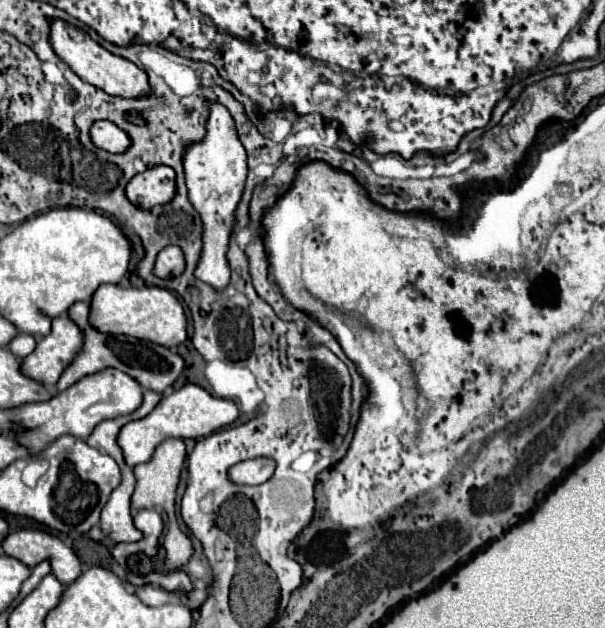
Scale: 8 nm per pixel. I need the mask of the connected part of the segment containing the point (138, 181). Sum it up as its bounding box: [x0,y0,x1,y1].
[126,167,176,209]

